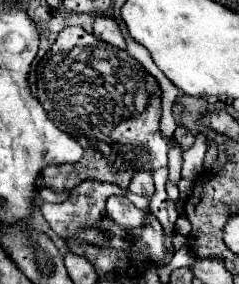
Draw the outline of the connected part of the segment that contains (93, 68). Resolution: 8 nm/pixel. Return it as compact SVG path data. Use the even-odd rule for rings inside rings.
M81 26L63 28L53 42L51 50L37 64L37 88L35 96L41 106L49 114L51 122L75 138L83 148L83 158L75 164L47 164L41 172L43 186L53 192L65 192L75 188L79 182L87 178L95 178L101 182L117 184L119 188L127 188L133 174L137 172L153 172L157 168L167 166L167 154L171 148L179 146L173 138L161 134L161 88L157 80L143 70L143 66L129 56L125 50L119 50L107 42L99 42L93 34L85 32Z

